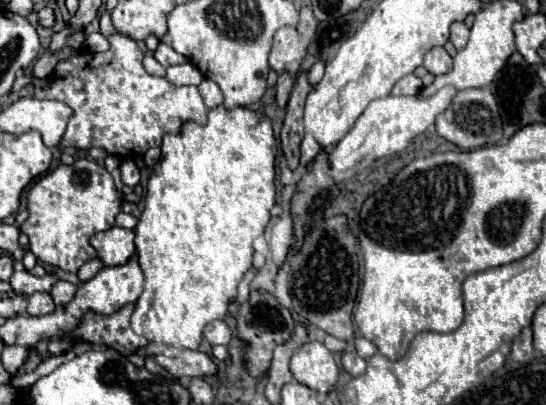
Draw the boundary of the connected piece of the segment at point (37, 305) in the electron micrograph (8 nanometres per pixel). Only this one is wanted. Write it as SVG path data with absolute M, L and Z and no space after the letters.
M41 292L41 294L31 294L29 296L29 304L27 304L27 312L31 316L43 316L43 314L51 314L55 310L55 302L51 298L49 292Z

